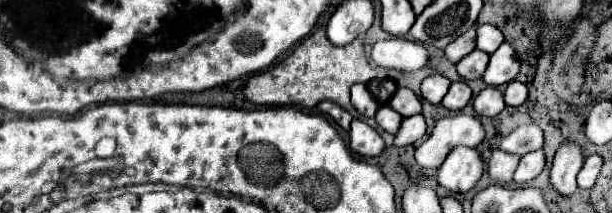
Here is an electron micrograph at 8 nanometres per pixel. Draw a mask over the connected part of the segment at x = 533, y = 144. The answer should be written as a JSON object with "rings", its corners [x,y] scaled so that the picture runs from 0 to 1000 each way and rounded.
{"rings":[[[853,587],[820,653],[817,700],[843,728],[859,728],[866,709],[886,700],[886,606],[879,587]]]}

